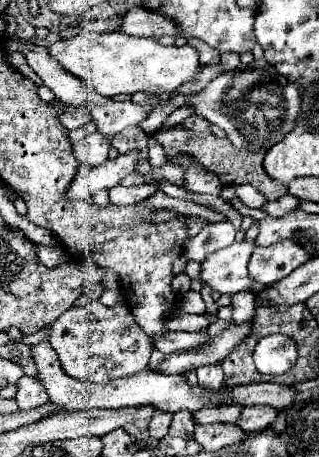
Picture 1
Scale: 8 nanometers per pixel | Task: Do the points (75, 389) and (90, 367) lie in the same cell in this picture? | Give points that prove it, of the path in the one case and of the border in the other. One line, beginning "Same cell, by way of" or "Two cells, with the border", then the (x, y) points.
Two cells, with the border (48, 340), (53, 350), (57, 352), (64, 373), (77, 380), (110, 385), (111, 382), (118, 381), (118, 379), (134, 377), (135, 374), (148, 369)

